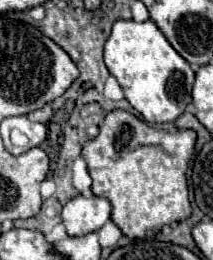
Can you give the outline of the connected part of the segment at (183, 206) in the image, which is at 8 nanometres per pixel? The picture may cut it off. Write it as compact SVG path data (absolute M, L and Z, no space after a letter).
M113 110L105 116L99 134L85 144L81 156L85 158L89 174L93 178L93 186L91 186L93 194L109 198L113 206L111 220L121 228L125 236L145 238L147 232L151 230L157 232L171 222L179 222L191 216L193 210L189 204L187 166L195 152L195 138L197 134L193 130L177 130L177 132L159 130L125 110Z

